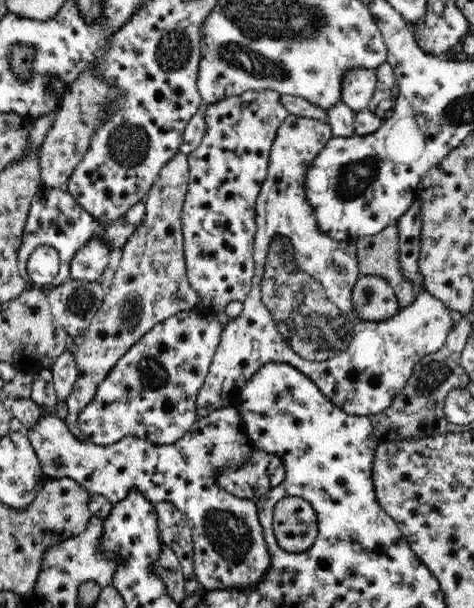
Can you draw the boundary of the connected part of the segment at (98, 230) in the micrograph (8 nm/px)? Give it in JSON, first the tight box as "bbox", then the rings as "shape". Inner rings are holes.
{"bbox":[17,186,145,286],"shape":[[[42,186],[36,196],[32,199],[29,213],[25,222],[22,242],[17,256],[17,265],[19,274],[31,285],[29,274],[27,273],[27,260],[29,256],[39,246],[52,246],[58,251],[60,257],[60,268],[55,280],[51,283],[53,286],[60,286],[68,281],[70,274],[70,262],[80,247],[83,247],[90,240],[99,242],[101,245],[116,248],[122,248],[127,238],[133,233],[134,229],[139,227],[144,218],[145,203],[138,202],[128,210],[128,214],[108,226],[99,224],[87,210],[84,210],[78,201],[66,189],[48,188]]]}

